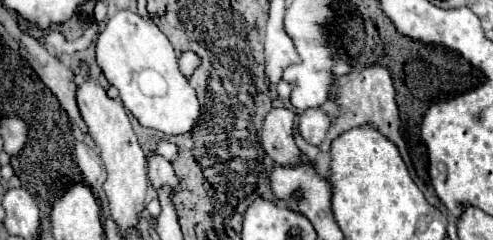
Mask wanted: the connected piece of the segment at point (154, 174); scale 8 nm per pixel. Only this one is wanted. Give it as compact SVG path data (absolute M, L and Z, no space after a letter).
M151 153L149 161L147 161L147 169L149 169L149 179L151 179L153 187L161 187L161 185L177 187L177 177L173 173L173 165L169 161L165 161L165 157Z

